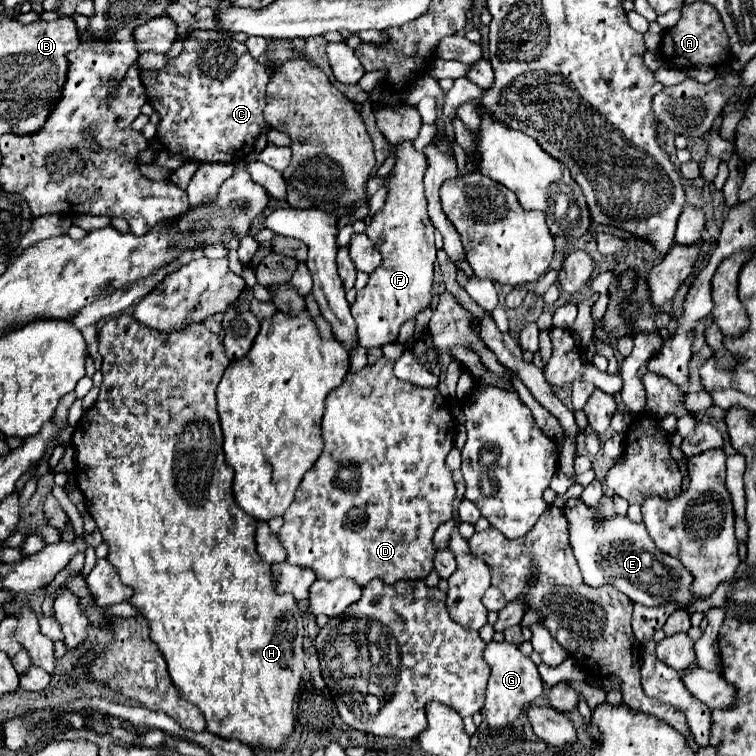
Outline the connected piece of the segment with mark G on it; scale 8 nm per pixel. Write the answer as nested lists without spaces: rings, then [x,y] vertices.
[[[489,642],[483,650],[483,660],[491,668],[491,676],[485,690],[485,702],[481,708],[481,714],[491,730],[499,730],[505,726],[511,726],[523,710],[533,704],[543,694],[543,680],[537,672],[537,666],[531,662],[531,658],[525,658],[517,646],[509,642]]]

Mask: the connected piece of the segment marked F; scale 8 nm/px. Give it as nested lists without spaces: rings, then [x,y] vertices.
[[[411,142],[397,144],[393,150],[397,154],[397,164],[393,168],[393,178],[387,184],[387,202],[375,216],[371,216],[371,224],[365,230],[383,260],[379,268],[371,272],[367,286],[357,292],[357,300],[351,306],[351,314],[357,322],[359,344],[367,350],[395,342],[399,328],[431,306],[437,248],[433,242],[435,228],[427,216],[427,200],[423,196],[427,160]]]

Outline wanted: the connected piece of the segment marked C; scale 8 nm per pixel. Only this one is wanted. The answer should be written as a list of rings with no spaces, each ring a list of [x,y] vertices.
[[[189,34],[183,40],[183,50],[177,58],[169,60],[161,70],[141,70],[141,82],[145,86],[149,104],[161,116],[157,124],[155,140],[163,144],[165,150],[177,154],[185,152],[189,160],[195,162],[239,162],[241,156],[255,152],[255,142],[259,134],[267,130],[267,120],[263,116],[263,108],[267,106],[267,66],[257,62],[245,44],[235,38],[217,38],[217,40],[201,40]]]

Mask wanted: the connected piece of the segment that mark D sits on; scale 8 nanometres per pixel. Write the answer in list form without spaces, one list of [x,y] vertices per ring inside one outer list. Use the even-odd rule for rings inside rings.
[[[379,358],[375,364],[365,366],[357,374],[349,372],[343,384],[327,396],[325,416],[323,416],[323,440],[325,440],[325,448],[319,460],[311,466],[311,470],[305,472],[295,492],[295,500],[283,516],[285,524],[279,530],[279,540],[287,552],[287,562],[303,566],[303,568],[311,568],[317,574],[317,578],[335,580],[343,576],[343,578],[355,580],[359,586],[367,586],[373,578],[379,578],[387,584],[395,584],[397,580],[423,580],[431,572],[433,556],[437,552],[433,546],[433,534],[453,514],[455,484],[451,478],[451,470],[445,466],[445,456],[449,454],[455,442],[455,420],[451,416],[449,402],[439,394],[437,388],[415,388],[415,384],[397,380],[393,374],[393,362],[387,358]]]

